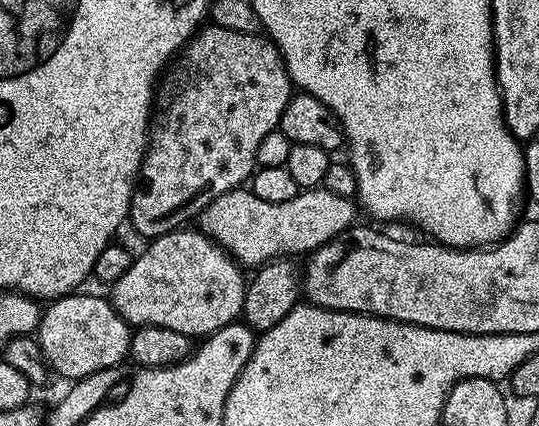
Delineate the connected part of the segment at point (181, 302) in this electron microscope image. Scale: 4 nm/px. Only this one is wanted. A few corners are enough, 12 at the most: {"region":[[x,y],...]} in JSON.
{"region":[[200,230],[146,244],[111,284],[130,326],[204,338],[246,273]]}

